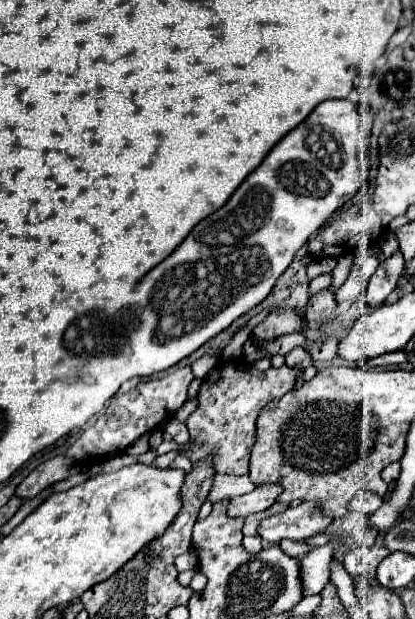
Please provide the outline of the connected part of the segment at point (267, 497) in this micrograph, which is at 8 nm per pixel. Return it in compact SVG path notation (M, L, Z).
M258 485L252 493L234 497L228 505L228 515L230 517L246 517L250 513L260 513L272 507L282 493L282 487L278 485Z

